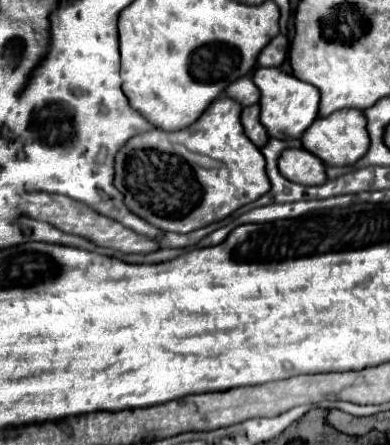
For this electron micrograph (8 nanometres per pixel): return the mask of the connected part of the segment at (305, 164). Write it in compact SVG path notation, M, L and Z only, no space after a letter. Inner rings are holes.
M286 149L278 159L282 175L302 185L322 185L326 177L326 165L306 149Z

